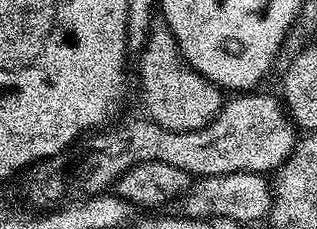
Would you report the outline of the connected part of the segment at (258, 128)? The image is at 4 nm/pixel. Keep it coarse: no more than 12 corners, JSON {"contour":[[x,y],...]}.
{"contour":[[277,97],[225,99],[206,126],[141,118],[35,165],[36,210],[166,162],[192,178],[275,173],[298,132]]}

